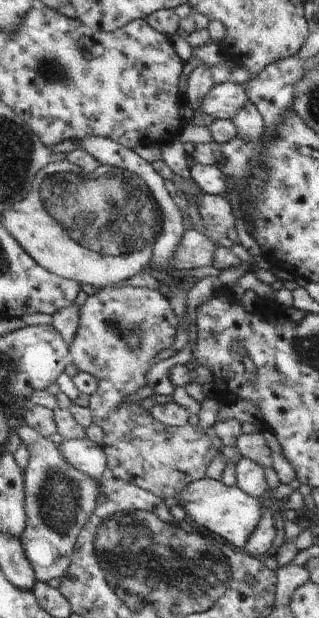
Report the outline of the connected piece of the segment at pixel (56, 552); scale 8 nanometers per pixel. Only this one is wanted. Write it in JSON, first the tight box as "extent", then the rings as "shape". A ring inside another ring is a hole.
{"extent":[20,425,104,583],"shape":[[[24,425],[20,429],[20,439],[30,457],[30,463],[24,469],[28,493],[28,531],[22,535],[22,545],[40,583],[48,583],[50,579],[66,579],[72,569],[80,535],[88,523],[92,523],[96,507],[100,507],[104,485],[74,467],[70,459],[66,459],[64,451],[60,451],[50,437],[44,437],[36,429]]]}

